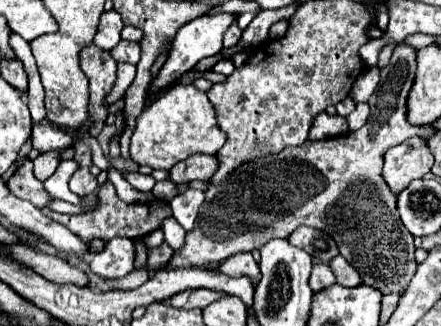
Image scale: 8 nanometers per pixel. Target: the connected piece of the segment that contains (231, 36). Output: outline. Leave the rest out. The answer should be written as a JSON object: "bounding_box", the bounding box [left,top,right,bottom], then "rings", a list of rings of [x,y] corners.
{"bounding_box":[223,22,241,48],"rings":[[[233,22],[223,36],[223,48],[233,48],[239,40],[241,40],[241,28],[237,26],[237,22]]]}

